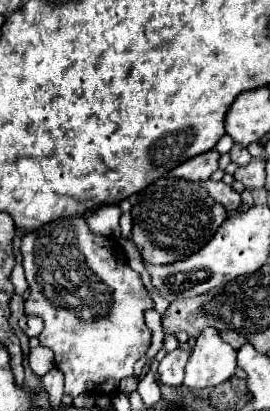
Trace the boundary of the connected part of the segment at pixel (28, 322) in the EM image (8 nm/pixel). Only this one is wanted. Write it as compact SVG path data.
M23 315L23 317L19 319L19 327L25 331L27 337L39 337L39 333L43 331L43 321L39 321L39 317Z

